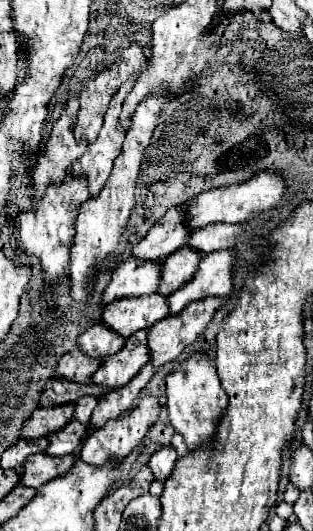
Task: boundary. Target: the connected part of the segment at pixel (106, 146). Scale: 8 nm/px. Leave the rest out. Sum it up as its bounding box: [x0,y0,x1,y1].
[71,78,135,196]

